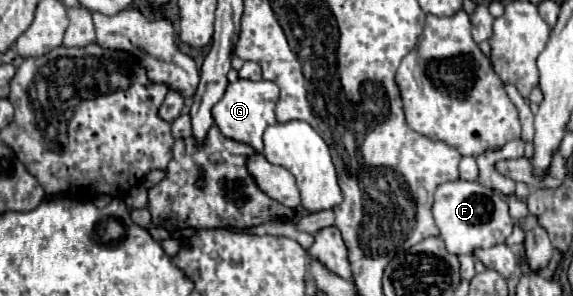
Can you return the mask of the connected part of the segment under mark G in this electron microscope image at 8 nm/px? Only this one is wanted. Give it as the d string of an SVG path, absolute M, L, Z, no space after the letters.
M238 79L236 83L230 83L224 97L214 105L212 115L214 121L218 125L218 129L222 131L222 135L226 135L228 139L240 141L250 145L252 149L256 149L258 153L262 153L264 143L262 143L262 133L266 131L266 127L276 123L276 101L278 101L280 89L274 81L246 81L246 79Z

